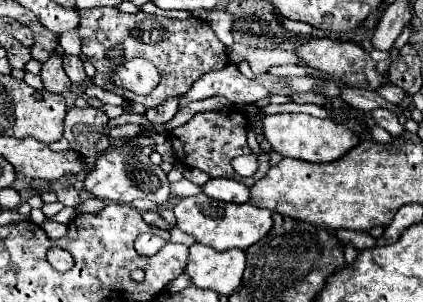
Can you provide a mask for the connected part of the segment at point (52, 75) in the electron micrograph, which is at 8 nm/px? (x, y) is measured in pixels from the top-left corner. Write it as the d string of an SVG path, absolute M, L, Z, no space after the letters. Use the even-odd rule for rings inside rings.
M52 54L50 60L46 60L42 64L40 76L42 76L44 88L48 92L52 92L52 94L66 94L70 90L70 86L72 86L70 78L66 76L66 72L62 68L62 58L56 56L56 54Z

